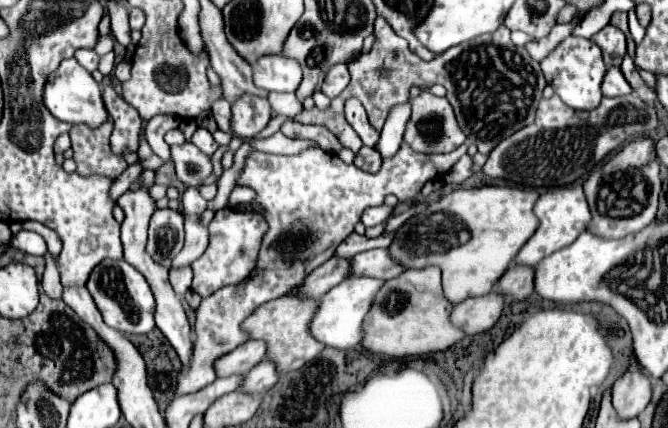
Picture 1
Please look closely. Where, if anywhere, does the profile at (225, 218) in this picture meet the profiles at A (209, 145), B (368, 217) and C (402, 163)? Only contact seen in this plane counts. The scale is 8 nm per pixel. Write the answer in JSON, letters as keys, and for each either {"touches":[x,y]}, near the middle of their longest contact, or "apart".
{"A":"apart","B":"apart","C":{"touches":[255,264]}}

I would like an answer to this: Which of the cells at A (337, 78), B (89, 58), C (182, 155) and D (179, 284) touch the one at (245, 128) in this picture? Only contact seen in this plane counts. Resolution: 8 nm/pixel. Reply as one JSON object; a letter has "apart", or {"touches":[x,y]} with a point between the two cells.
{"A":"apart","B":"apart","C":"apart","D":"apart"}

